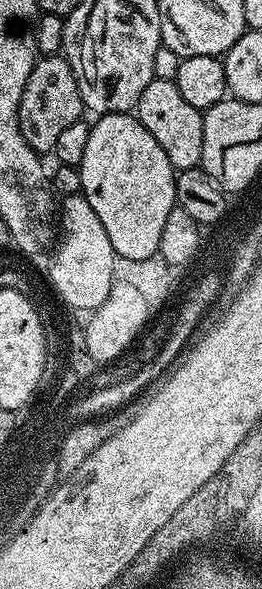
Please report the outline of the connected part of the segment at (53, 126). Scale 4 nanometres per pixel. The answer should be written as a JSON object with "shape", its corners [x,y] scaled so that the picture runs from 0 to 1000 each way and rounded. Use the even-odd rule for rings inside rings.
{"shape":[[[248,93],[134,100],[122,126],[107,126],[107,139],[76,166],[76,221],[92,228],[92,241],[107,241],[107,248],[122,248],[137,260],[202,260],[214,234],[229,234],[244,219],[275,214],[275,207],[317,202],[317,197],[321,185],[290,126]]]}

